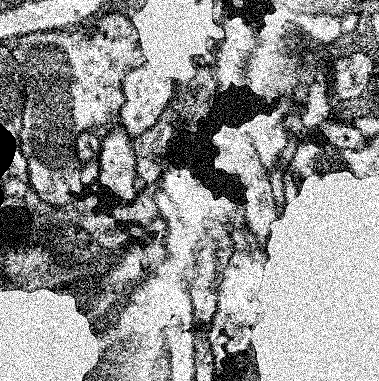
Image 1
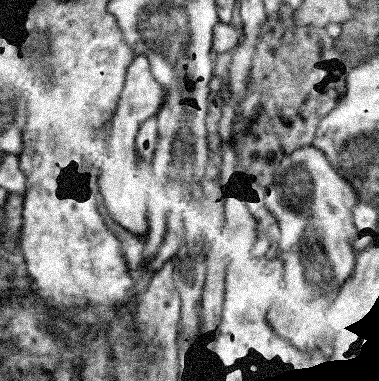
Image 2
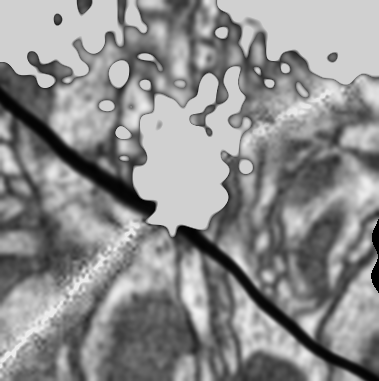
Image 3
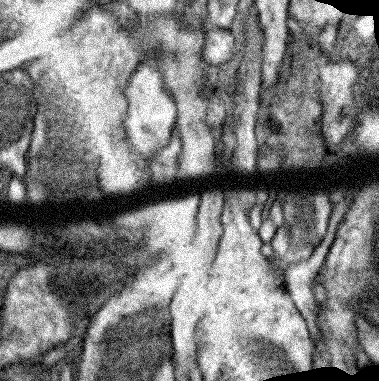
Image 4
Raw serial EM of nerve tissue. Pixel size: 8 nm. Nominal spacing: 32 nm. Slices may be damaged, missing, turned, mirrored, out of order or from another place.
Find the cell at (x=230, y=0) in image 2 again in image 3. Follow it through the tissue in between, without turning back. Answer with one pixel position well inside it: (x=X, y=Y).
(x=211, y=3)

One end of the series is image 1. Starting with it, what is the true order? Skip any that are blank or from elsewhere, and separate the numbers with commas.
1, 4, 3, 2

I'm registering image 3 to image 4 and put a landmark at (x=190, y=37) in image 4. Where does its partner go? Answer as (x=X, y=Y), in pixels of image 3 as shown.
(x=178, y=45)

